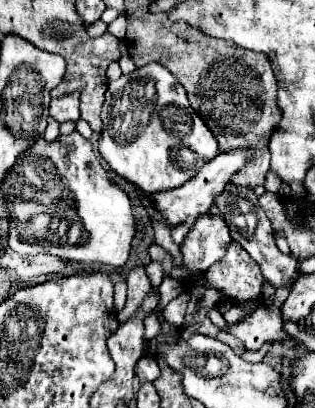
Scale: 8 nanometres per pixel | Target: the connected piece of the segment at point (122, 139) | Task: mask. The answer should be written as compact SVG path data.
M149 63L109 83L101 117L105 127L99 139L99 153L105 157L115 173L137 185L147 195L183 185L197 173L197 169L201 169L201 165L219 155L217 139L207 123L201 119L201 115L191 107L185 87L173 77L173 73L169 73L169 69L159 63Z

